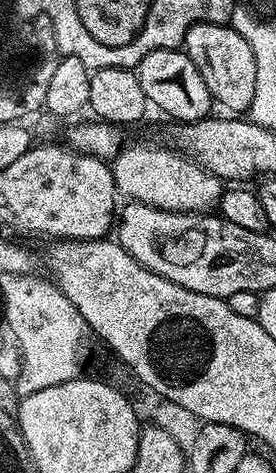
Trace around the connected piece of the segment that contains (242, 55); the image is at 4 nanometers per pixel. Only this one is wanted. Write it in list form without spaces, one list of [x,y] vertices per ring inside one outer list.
[[[196,23],[189,27],[185,34],[183,50],[191,61],[195,61],[195,69],[199,69],[199,74],[203,76],[203,82],[207,84],[207,89],[211,93],[214,104],[226,107],[229,113],[248,112],[251,105],[251,97],[255,97],[255,53],[251,45],[232,25],[223,23]]]

